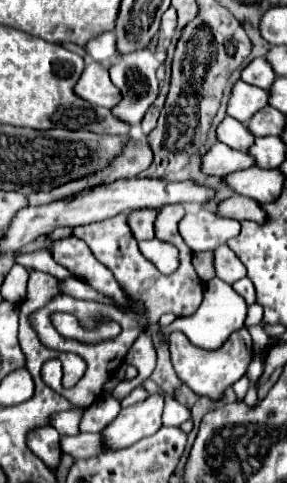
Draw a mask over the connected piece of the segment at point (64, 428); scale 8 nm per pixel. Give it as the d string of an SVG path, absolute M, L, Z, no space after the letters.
M73 407L71 411L61 411L51 415L49 425L55 427L61 435L77 435L79 433L79 421L85 413L85 407Z

